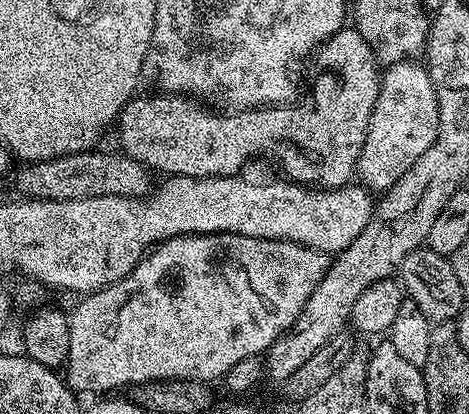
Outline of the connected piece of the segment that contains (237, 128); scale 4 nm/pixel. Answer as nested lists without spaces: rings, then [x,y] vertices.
[[[353,27],[336,31],[318,50],[318,57],[323,73],[316,75],[311,85],[311,101],[304,105],[288,103],[278,107],[212,111],[206,104],[182,95],[132,96],[117,118],[118,148],[147,166],[148,170],[172,177],[234,177],[244,172],[246,161],[263,156],[283,168],[282,176],[286,180],[321,189],[339,189],[356,176],[361,147],[369,131],[369,119],[377,103],[381,66],[369,43],[365,43]]]

